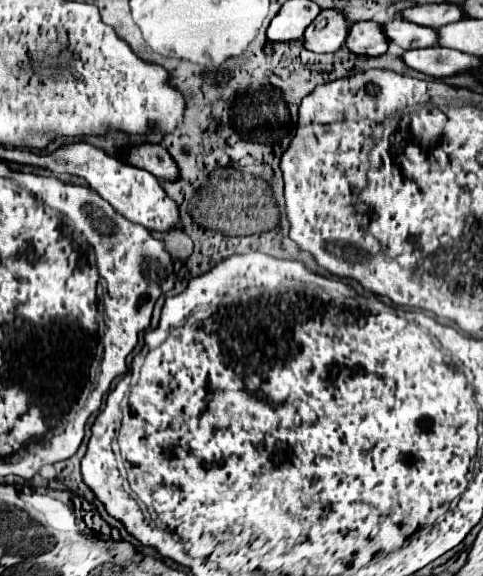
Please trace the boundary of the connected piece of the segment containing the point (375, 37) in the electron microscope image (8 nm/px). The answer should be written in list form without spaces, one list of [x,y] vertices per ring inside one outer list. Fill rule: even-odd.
[[[355,22],[347,36],[347,48],[361,56],[381,56],[387,52],[387,36],[377,22]]]

